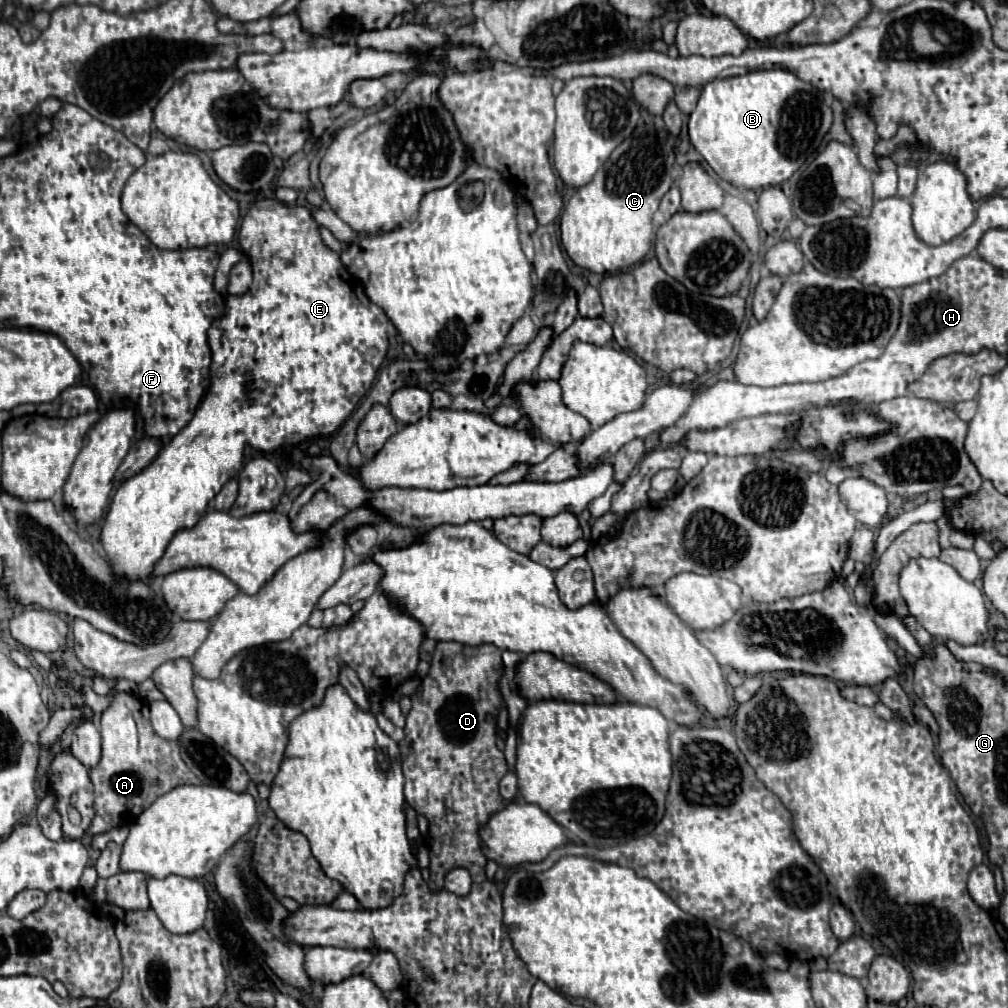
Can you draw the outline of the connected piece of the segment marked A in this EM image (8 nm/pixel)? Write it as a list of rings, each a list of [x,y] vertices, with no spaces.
[[[116,695],[110,707],[102,713],[100,775],[98,775],[98,765],[92,769],[92,785],[96,793],[94,801],[96,817],[90,825],[92,835],[106,833],[116,825],[130,825],[146,807],[150,807],[150,803],[154,803],[158,797],[162,797],[164,793],[172,791],[178,785],[200,785],[200,779],[186,767],[186,763],[182,763],[182,757],[178,755],[178,745],[154,733],[148,717],[148,703],[140,697],[130,697],[130,695],[126,699],[128,703],[124,703],[122,695]]]

